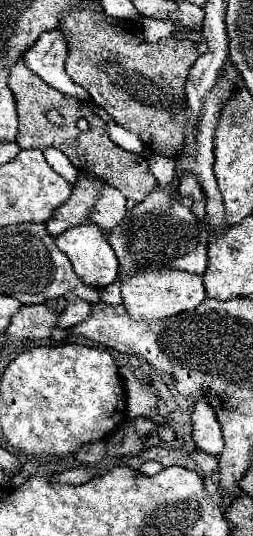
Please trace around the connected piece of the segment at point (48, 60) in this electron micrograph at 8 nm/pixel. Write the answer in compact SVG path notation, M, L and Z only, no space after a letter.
M59 28L43 32L35 42L35 46L29 48L23 56L27 68L33 70L39 78L43 78L49 86L57 88L67 96L88 101L90 95L87 90L67 76L65 58L67 58L67 40Z

